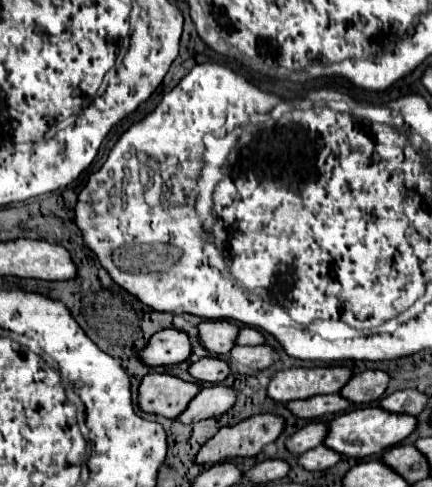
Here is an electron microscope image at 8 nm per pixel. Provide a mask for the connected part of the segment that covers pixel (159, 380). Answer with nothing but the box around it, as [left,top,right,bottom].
[139,373,201,419]

